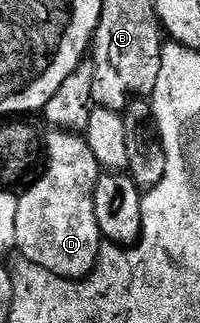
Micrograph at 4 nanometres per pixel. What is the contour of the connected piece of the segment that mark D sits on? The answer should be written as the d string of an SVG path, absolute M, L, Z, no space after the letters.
M54 132L51 138L47 137L44 142L44 169L41 171L40 177L33 186L25 187L24 193L18 198L18 207L16 208L16 250L25 261L36 264L40 268L44 268L49 274L55 274L61 278L72 278L81 280L88 277L98 265L98 253L102 250L104 239L100 228L96 224L96 208L94 207L94 193L96 192L96 184L100 177L100 167L96 156L92 156L92 148L88 148L85 137L78 132Z

